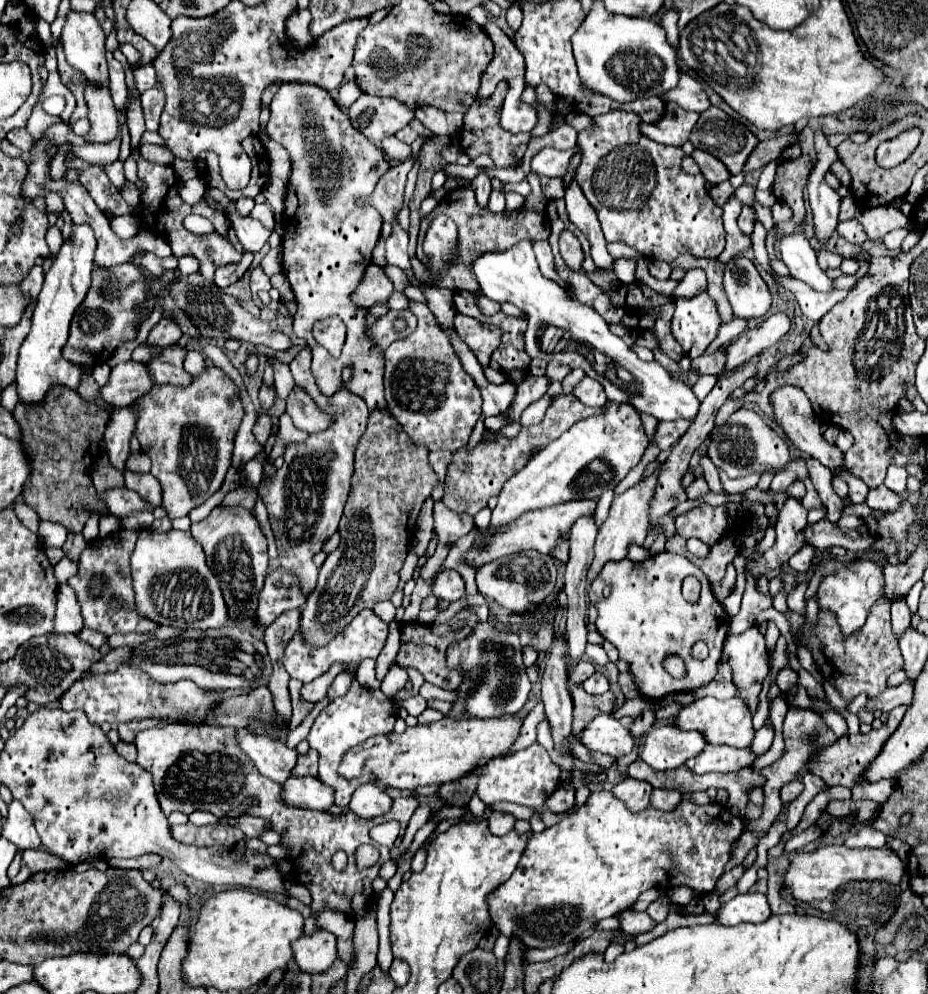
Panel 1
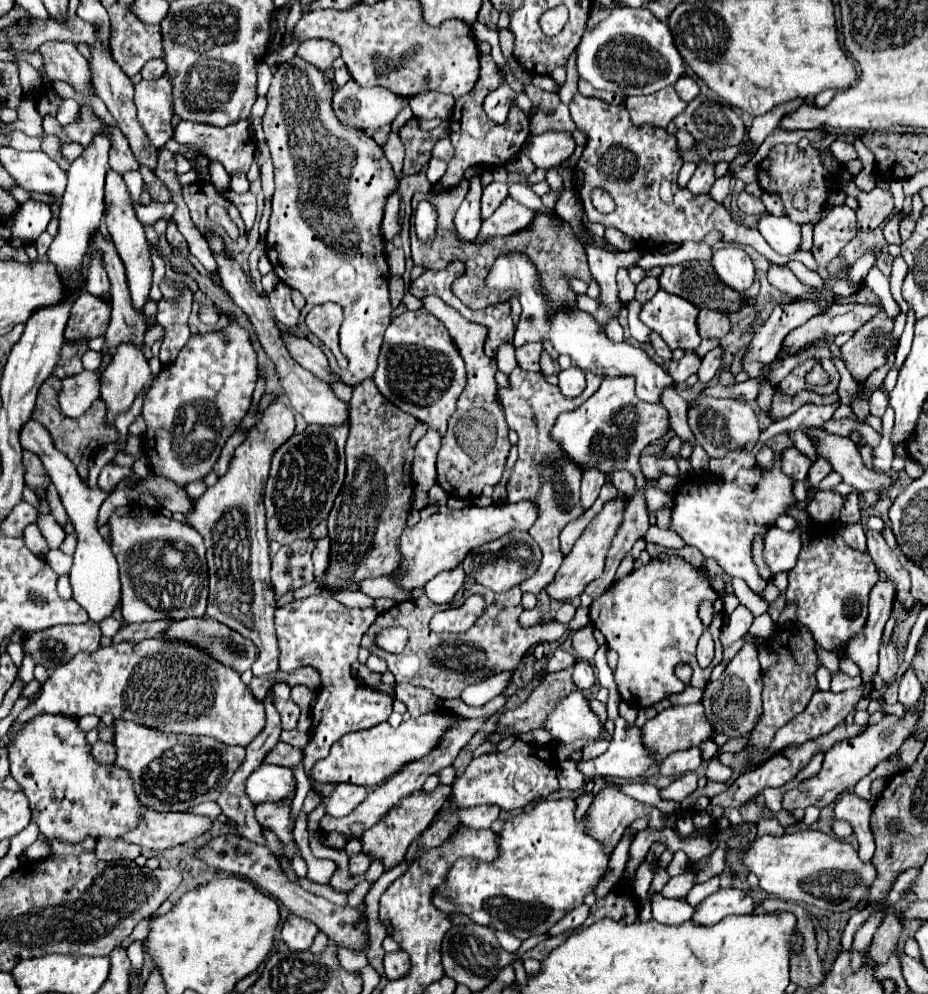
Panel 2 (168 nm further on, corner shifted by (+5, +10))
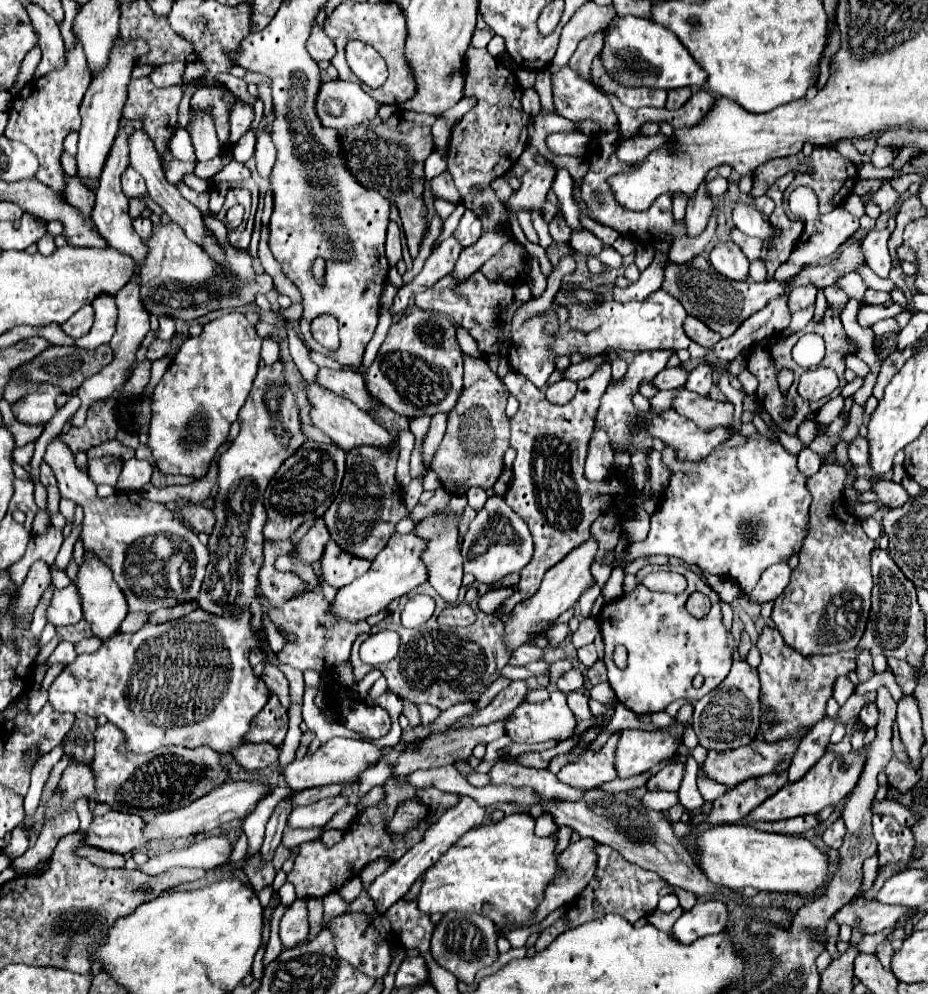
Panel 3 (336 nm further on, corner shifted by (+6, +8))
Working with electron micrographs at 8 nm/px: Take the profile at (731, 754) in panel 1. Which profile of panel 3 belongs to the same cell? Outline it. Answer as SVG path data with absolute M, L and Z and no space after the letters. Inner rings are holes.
M667 764L663 770L659 770L657 774L653 774L649 780L647 780L647 790L653 792L653 790L667 790L667 792L677 792L679 786L681 786L681 780L683 780L683 772L685 772L685 766L683 764Z

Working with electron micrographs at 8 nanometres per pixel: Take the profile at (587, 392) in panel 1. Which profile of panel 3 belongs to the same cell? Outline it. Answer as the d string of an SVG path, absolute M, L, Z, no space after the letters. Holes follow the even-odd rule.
M559 380L547 388L545 396L551 404L567 404L575 396L575 392L577 384L573 380Z

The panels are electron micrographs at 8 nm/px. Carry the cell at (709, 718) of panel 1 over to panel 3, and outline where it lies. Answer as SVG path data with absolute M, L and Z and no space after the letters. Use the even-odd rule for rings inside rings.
M675 724L659 732L623 730L615 748L615 770L619 778L637 776L659 762L677 754L677 744L685 732L685 724Z

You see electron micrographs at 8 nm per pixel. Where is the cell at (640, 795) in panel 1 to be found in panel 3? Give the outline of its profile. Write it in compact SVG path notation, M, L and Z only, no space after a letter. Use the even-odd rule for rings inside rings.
M579 838L577 842L569 844L565 852L561 852L559 864L563 868L563 876L559 876L559 880L555 880L551 888L547 888L543 904L539 904L537 908L535 924L539 924L553 910L571 904L587 886L597 868L597 856L593 852L595 844L597 844L595 840Z

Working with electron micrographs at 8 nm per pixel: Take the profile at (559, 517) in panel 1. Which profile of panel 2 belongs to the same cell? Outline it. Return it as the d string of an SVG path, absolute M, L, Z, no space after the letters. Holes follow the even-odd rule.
M504 502L504 504L492 504L488 508L470 506L464 510L452 510L448 506L436 506L430 504L424 510L420 510L420 522L414 528L406 528L400 536L400 568L394 572L392 580L396 586L402 586L406 590L412 590L416 586L424 586L428 578L434 578L442 570L452 570L460 566L460 562L466 558L468 550L474 550L476 546L482 546L484 542L492 542L496 538L502 538L504 534L512 530L528 532L532 528L532 522L536 522L536 502Z

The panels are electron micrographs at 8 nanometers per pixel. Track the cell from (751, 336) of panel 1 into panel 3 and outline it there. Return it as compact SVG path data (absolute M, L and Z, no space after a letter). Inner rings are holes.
M701 362L701 364L695 368L695 372L689 374L685 388L687 388L689 392L699 394L699 396L707 396L709 390L711 390L711 384L713 384L713 372L711 372L711 368L709 368L707 364Z

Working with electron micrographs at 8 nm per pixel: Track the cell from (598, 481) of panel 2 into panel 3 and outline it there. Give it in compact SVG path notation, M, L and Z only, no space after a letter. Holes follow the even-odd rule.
M593 432L587 452L585 476L589 480L605 480L613 470L613 452L611 444L607 444L607 434Z

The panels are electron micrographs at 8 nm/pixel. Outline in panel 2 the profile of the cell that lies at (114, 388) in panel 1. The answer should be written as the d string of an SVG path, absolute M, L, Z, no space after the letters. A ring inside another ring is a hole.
M82 370L80 374L62 380L58 402L64 416L80 418L92 406L92 402L100 398L100 374L102 370Z

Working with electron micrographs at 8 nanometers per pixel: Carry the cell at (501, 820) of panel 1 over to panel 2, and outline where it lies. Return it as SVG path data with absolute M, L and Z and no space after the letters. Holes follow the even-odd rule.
M474 806L472 810L460 810L460 820L470 828L490 828L498 820L498 806Z

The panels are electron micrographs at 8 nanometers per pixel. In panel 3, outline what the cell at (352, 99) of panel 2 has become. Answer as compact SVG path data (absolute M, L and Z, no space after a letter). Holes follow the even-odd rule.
M325 80L315 102L319 122L337 132L353 130L361 122L373 120L379 110L379 102L371 100L357 82L343 80Z

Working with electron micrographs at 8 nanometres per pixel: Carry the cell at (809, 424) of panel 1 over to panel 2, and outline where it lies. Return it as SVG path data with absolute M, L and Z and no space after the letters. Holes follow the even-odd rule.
M808 428L804 430L810 438L814 450L818 456L826 458L834 472L842 476L842 480L850 486L854 486L858 492L866 490L884 490L884 486L890 484L888 474L870 472L856 448L856 444L850 438L830 434L824 428Z

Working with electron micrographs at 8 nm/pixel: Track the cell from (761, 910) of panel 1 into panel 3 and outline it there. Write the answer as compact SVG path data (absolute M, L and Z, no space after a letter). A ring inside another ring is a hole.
M697 902L675 922L671 936L681 944L693 944L703 936L723 932L725 922L727 908L723 902Z

